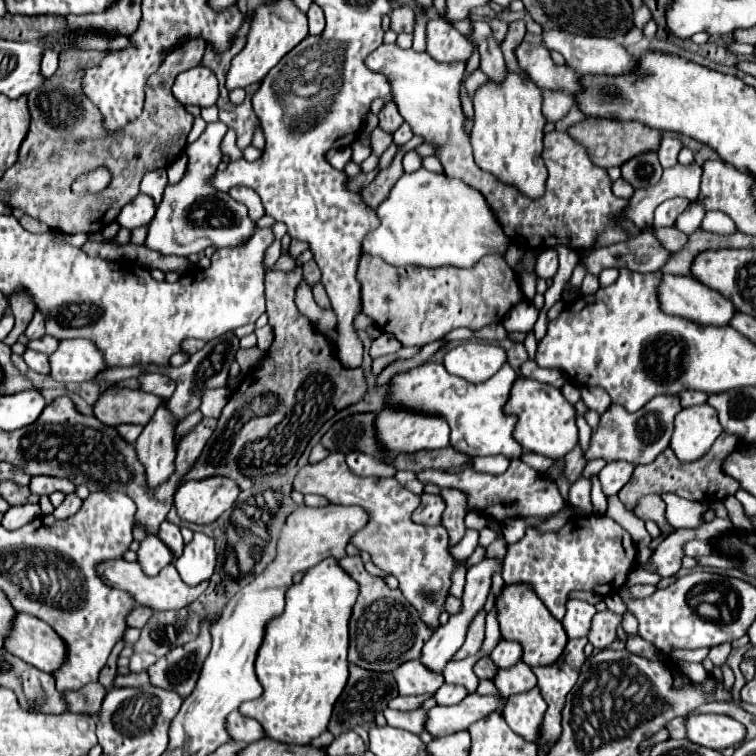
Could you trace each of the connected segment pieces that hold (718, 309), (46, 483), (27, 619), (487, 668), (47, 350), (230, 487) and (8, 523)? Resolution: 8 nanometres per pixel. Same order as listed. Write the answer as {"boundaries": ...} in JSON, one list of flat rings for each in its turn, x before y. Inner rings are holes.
{"boundaries":[[[662,274,660,286,658,286,658,302,666,314,682,316,686,320,692,320,698,324,712,324,712,326,728,326,730,318,736,312,734,306,730,306,728,298,722,298,722,294,718,294,716,290,710,290,708,286,702,286,692,276]],[[34,476,30,482,30,490,38,496,50,496,52,492,64,492,64,494,72,494,76,490,74,482,66,480,66,478,42,478,42,476]],[[16,614,10,634,4,640,4,648,48,674,58,670,66,658,62,638,58,638,46,622,30,614]],[[490,658,478,660,478,662,474,664,474,674,476,674,478,678,488,678,488,680,492,680,492,678,496,676,496,672,498,672,498,668,496,668,496,664,494,664]],[[44,336,44,338,38,338,34,342,28,342,26,346,30,346,32,350,38,350,38,352,44,352,44,354,52,354,56,348,58,348,58,340,52,338,52,336]],[[222,476,188,480,178,488,174,504,182,520,194,524,212,524,234,504,238,492,240,488,236,482]],[[26,504,26,506,12,506,2,520,2,526,6,530,16,530,20,526,26,526,34,518,40,516,40,506,38,504]]]}

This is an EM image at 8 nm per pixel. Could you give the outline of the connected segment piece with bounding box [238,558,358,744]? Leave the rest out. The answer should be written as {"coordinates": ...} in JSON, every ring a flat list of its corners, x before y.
{"coordinates":[[326,558,324,562,310,568,300,584,292,584,286,592,286,610,276,622,270,622,266,628,266,638,256,658,256,676,264,688,262,696,244,702,238,712,242,716,254,718,264,728,264,736,286,742,286,744,310,744,316,736,328,730,328,722,332,718,332,710,336,700,340,698,346,680,348,680,348,618,354,606,354,598,358,596,358,584,338,566,334,558]]}

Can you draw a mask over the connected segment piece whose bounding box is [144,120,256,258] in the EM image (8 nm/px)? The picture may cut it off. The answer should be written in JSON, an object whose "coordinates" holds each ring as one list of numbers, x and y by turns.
{"coordinates":[[212,122,206,126,204,134,192,142,186,152,188,152,188,168,184,178,176,186,166,186,164,198,156,210,154,220,150,222,146,246,152,250,158,250,162,254,174,254,174,256,192,256,198,252,204,252,208,246,214,248,234,248,246,244,254,230,256,222,248,216,248,208,228,194,218,194,208,180,216,172,222,152,220,152,220,142,226,134,228,126,224,122]]}

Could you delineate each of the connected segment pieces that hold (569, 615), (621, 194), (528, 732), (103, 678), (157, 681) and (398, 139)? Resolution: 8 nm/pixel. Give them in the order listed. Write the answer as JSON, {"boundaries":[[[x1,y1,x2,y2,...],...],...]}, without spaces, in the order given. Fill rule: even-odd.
{"boundaries":[[[568,600,566,604,566,616,562,620,562,626,568,634,568,638,584,638,590,632,592,616,596,614,596,608,582,600]],[[620,178,620,180,616,180,616,182,612,184,612,192,614,192,614,196,618,196,618,198,630,198,630,194,634,194,634,188]],[[534,688,530,692,510,696,502,710,502,716,518,736,522,736,526,742,536,744,540,740,544,712,546,702,540,696,540,690]],[[123,640,119,641,116,646,114,646,106,665,101,670,99,674,98,681,102,684,107,690,112,689,113,681,117,674,117,657,119,657,120,652,125,647,125,642]],[[202,620,198,638,170,650,154,666,150,666,150,684,166,690,178,690,184,698,194,690,200,668,210,652,210,622]],[[402,124,394,134,392,134,392,138,394,138,394,144,396,146,402,146,402,144,406,144,406,142,410,142,410,138,412,138,414,134,412,134,412,130,410,130,410,124]]]}

